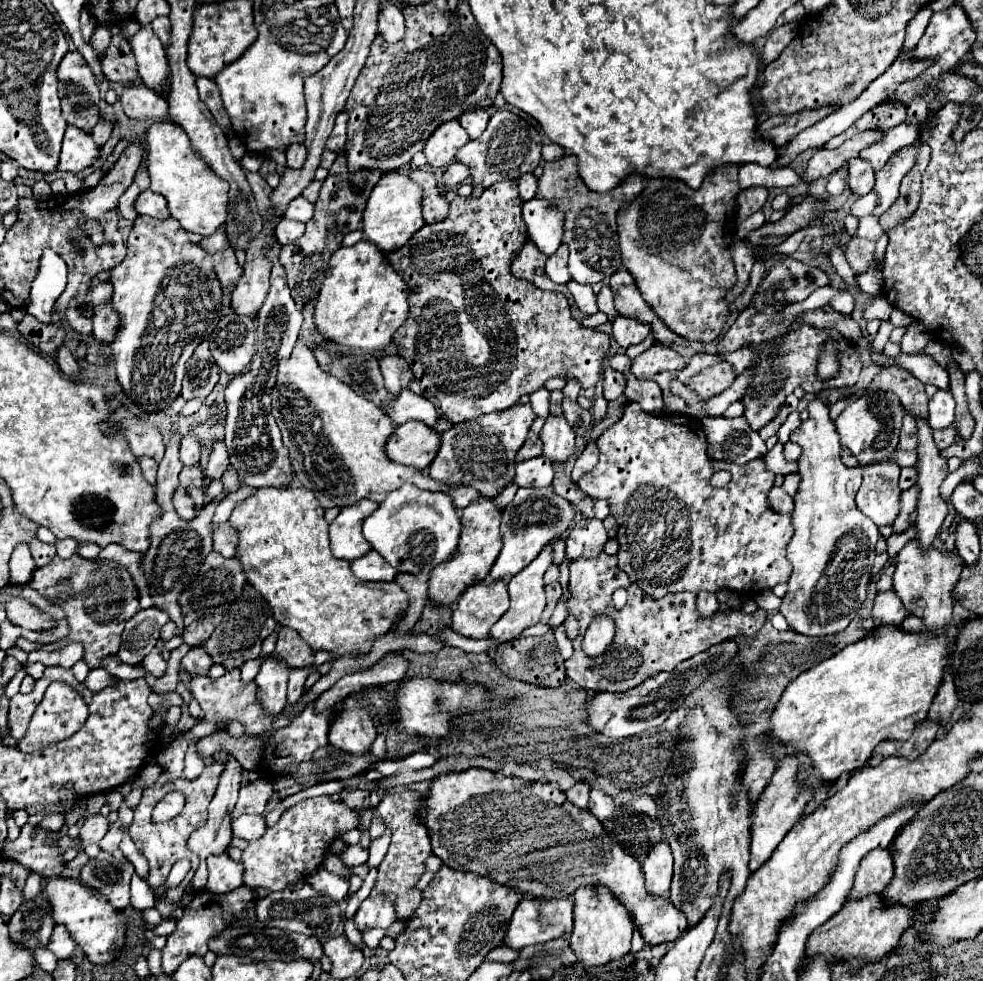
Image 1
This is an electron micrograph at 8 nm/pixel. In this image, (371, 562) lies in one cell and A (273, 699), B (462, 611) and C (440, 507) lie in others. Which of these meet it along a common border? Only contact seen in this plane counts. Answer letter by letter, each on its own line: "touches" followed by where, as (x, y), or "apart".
A: apart
B: apart
C: touches (385, 559)

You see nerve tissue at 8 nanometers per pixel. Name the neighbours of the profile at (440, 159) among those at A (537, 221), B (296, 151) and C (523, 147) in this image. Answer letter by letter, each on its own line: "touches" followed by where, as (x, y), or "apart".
A: apart
B: apart
C: touches (460, 148)

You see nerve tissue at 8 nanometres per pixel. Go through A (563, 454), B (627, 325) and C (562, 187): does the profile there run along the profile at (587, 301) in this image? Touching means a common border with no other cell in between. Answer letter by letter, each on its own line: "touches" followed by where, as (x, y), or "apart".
A: apart
B: apart
C: touches (580, 282)

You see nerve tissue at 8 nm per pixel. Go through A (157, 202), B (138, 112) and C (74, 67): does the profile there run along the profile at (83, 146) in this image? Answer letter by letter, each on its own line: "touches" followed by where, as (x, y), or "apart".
A: apart
B: apart
C: touches (78, 127)

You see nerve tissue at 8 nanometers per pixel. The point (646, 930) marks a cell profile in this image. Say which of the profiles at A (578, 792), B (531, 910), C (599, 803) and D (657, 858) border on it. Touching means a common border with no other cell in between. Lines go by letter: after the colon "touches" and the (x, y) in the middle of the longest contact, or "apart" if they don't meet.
A: touches (572, 803)
B: touches (547, 899)
C: touches (593, 815)
D: touches (646, 889)

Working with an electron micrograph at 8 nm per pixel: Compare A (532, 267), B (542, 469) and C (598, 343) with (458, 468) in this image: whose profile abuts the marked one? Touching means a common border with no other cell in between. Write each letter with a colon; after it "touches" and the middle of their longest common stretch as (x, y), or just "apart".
A: apart
B: touches (515, 472)
C: touches (486, 413)

